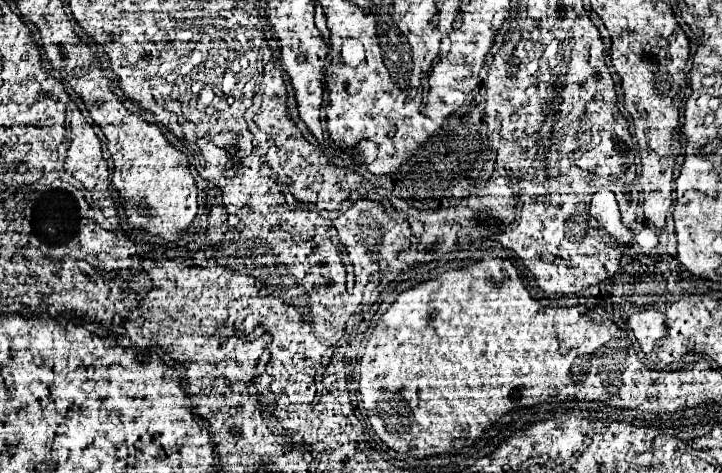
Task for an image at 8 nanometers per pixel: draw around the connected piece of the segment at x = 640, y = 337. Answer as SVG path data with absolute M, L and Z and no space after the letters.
M657 309L637 311L627 319L627 323L645 353L649 353L655 341L665 335L665 315Z

